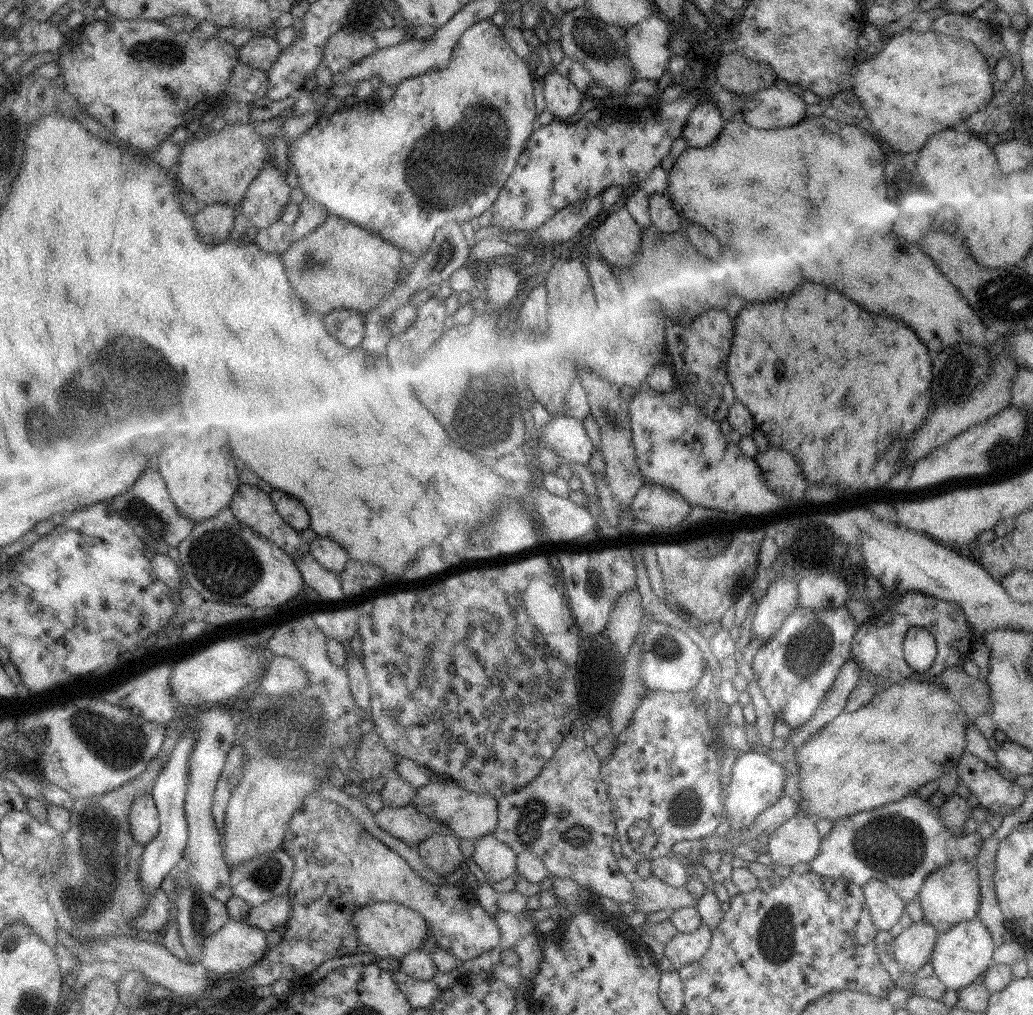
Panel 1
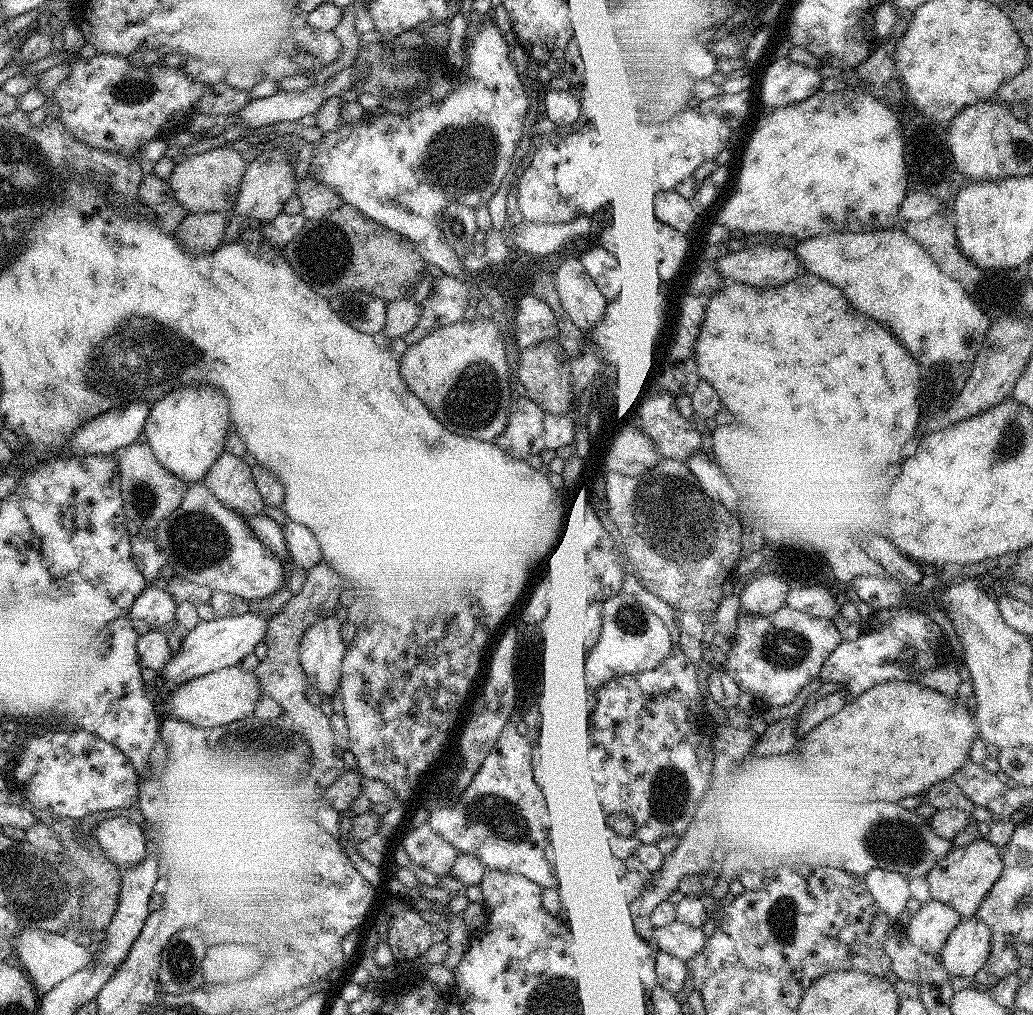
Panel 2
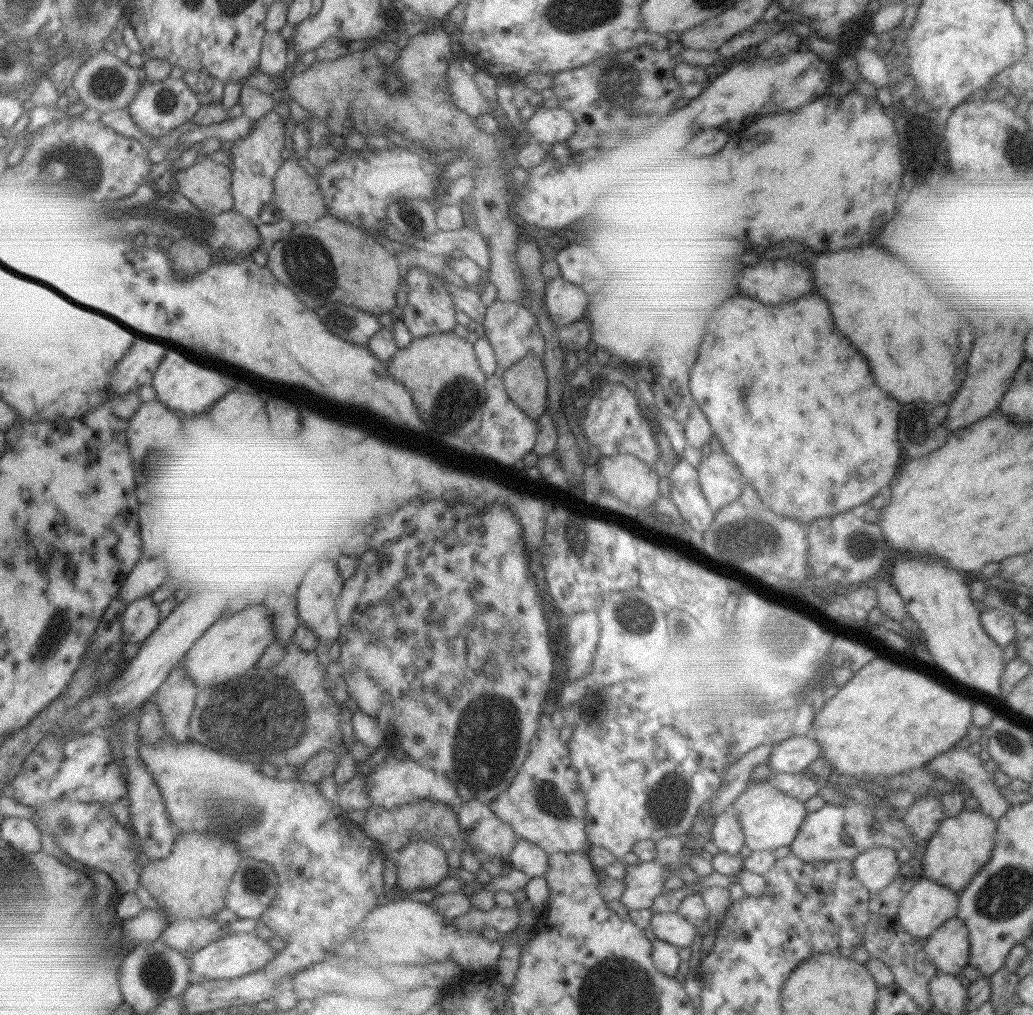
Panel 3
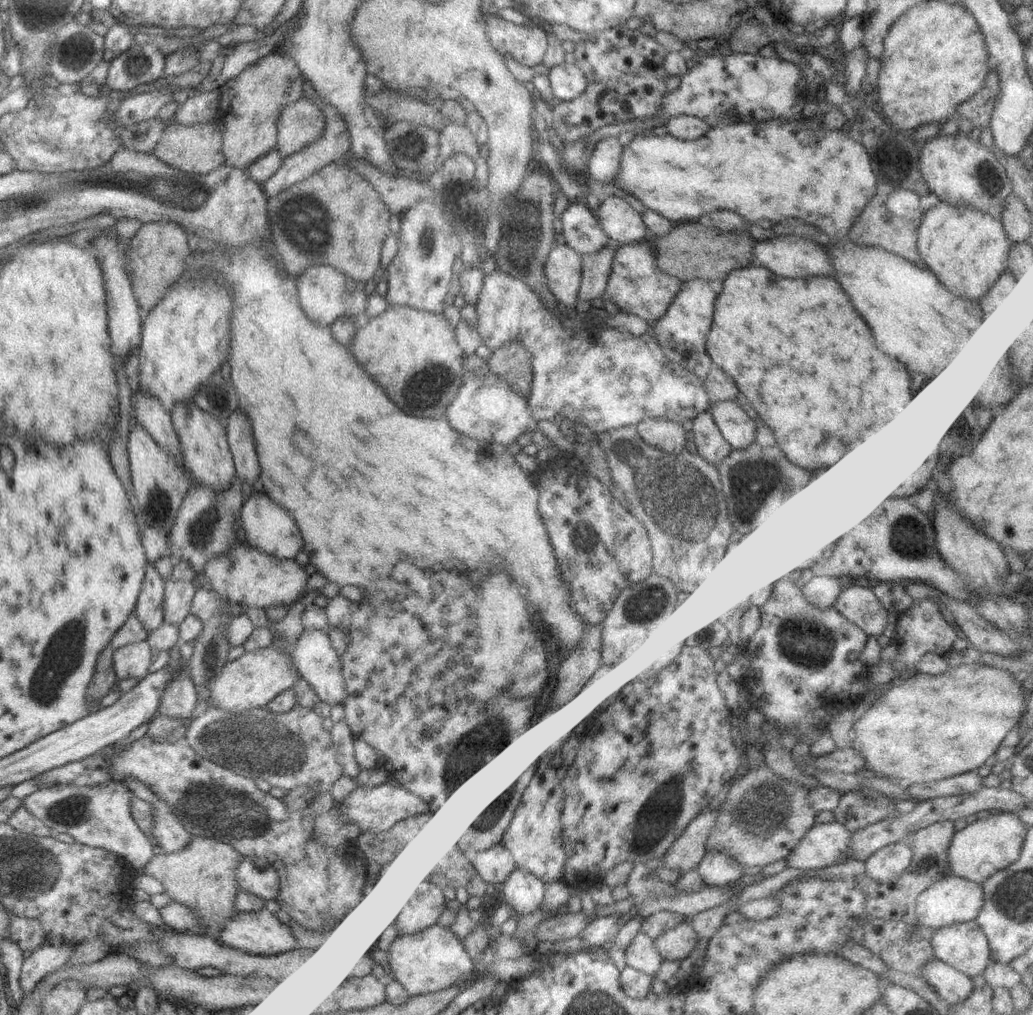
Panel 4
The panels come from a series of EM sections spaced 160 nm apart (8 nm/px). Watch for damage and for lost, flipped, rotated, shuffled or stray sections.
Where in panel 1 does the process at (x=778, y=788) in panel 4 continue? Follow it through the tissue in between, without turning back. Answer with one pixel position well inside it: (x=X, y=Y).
(x=798, y=840)

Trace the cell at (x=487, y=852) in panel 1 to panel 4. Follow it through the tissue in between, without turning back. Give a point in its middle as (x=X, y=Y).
(x=496, y=866)

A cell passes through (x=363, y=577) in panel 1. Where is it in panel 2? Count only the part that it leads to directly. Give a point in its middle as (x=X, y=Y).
(x=296, y=758)

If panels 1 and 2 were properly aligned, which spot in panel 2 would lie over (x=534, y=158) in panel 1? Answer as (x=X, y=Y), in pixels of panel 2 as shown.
(x=537, y=164)

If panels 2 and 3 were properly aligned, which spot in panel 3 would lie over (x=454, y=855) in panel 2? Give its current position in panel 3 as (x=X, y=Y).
(x=510, y=842)

